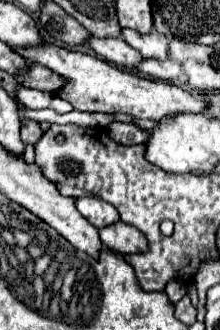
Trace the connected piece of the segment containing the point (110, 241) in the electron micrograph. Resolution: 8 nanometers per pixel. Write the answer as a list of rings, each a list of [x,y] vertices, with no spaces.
[[[116,222],[100,230],[100,240],[108,250],[116,250],[120,254],[142,254],[148,250],[146,236],[124,222]]]

